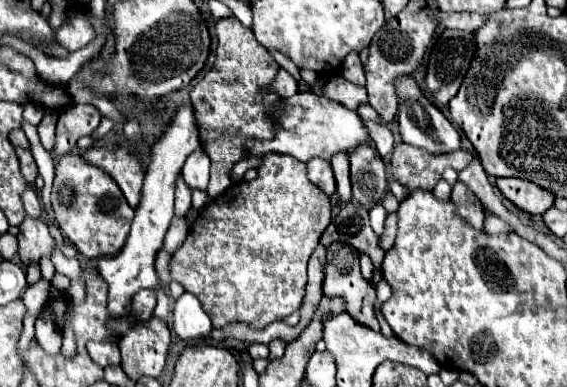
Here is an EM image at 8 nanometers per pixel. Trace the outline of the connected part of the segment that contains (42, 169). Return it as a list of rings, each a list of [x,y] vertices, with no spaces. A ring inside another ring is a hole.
[[[23,121],[22,129],[27,136],[31,152],[35,158],[38,172],[44,180],[44,187],[41,190],[41,202],[45,212],[51,210],[51,190],[54,179],[54,161],[51,159],[49,152],[45,150],[40,142],[37,127],[27,124]]]

